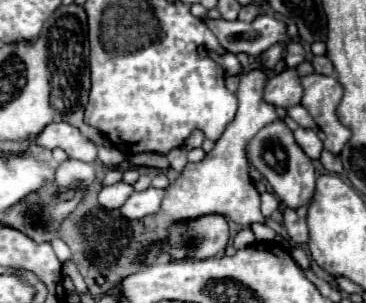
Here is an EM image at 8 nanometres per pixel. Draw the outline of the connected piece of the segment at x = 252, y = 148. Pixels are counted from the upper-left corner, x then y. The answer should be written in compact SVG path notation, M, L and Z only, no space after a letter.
M276 119L268 125L264 125L246 145L246 159L252 163L252 167L266 177L274 193L280 197L280 201L292 209L306 205L308 199L312 199L314 183L316 183L316 173L312 159L300 149L296 143L292 131L284 123L284 119Z

